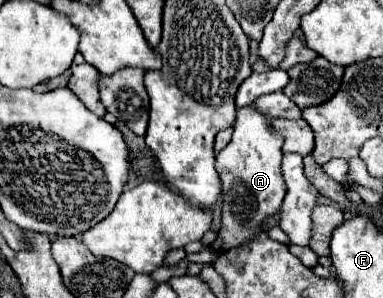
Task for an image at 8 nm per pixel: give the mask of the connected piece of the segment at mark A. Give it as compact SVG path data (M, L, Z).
M253 104L237 110L237 122L231 142L215 156L215 168L223 182L223 222L217 240L211 244L215 250L229 250L259 234L259 224L279 212L285 198L285 182L281 176L281 146L283 136L273 130L271 118L255 110Z

